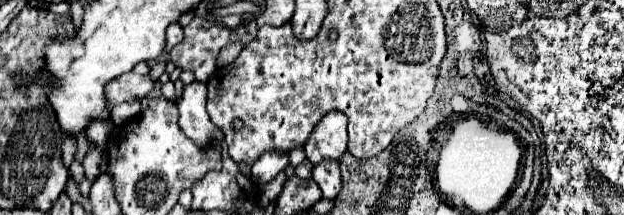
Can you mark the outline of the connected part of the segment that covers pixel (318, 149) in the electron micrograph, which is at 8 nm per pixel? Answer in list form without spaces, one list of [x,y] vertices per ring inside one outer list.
[[[329,111],[313,129],[305,143],[305,155],[311,163],[319,163],[323,159],[339,161],[347,151],[347,131],[345,131],[345,113]]]

